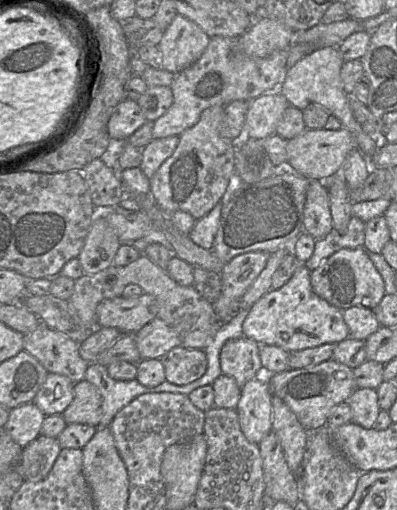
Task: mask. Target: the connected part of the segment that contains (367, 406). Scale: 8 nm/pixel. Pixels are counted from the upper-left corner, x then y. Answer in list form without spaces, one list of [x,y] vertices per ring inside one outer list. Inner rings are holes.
[[[356,389],[346,401],[352,411],[352,422],[366,429],[374,428],[381,411],[376,389]]]

